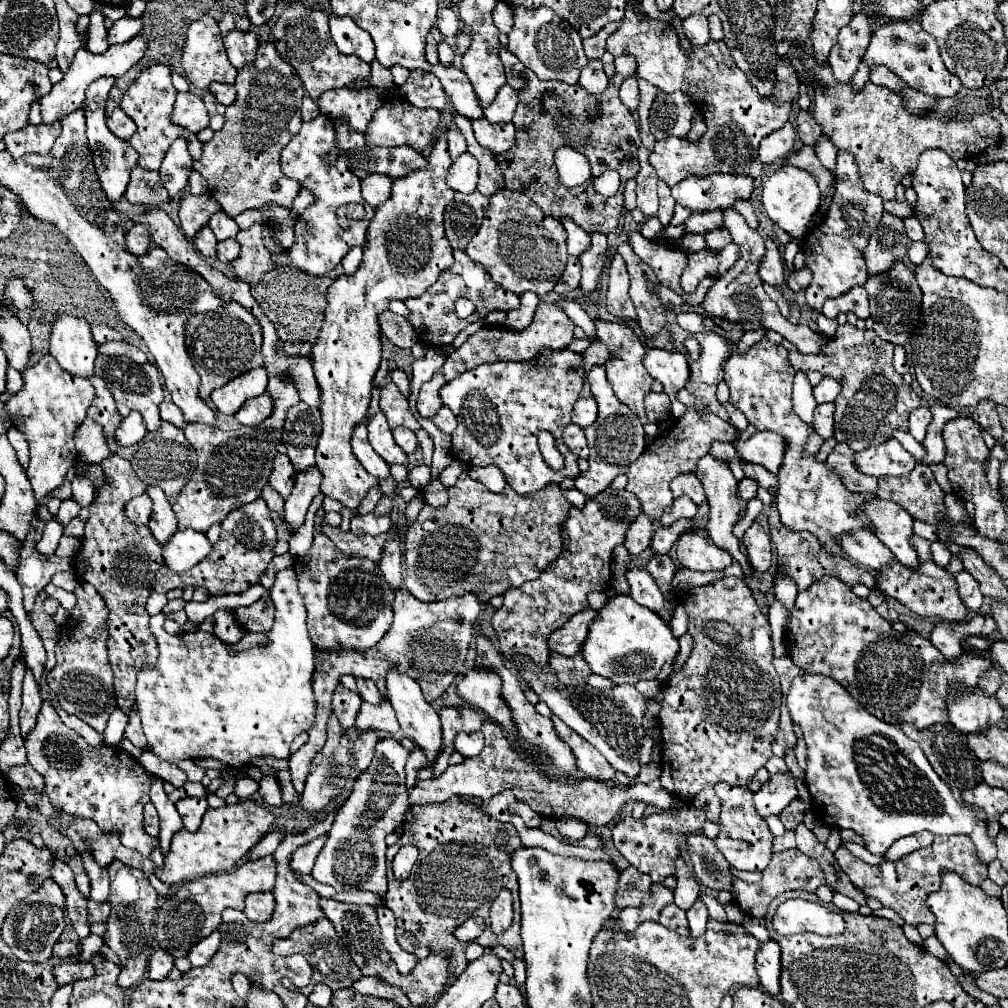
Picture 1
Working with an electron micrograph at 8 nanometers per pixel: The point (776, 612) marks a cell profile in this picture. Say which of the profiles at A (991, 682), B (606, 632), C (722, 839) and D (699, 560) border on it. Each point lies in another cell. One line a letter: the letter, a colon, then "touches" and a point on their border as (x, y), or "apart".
A: apart
B: apart
C: apart
D: apart

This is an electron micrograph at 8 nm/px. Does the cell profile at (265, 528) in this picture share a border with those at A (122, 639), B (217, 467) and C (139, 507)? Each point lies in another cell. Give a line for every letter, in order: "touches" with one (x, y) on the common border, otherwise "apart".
A: touches (155, 576)
B: touches (240, 506)
C: apart

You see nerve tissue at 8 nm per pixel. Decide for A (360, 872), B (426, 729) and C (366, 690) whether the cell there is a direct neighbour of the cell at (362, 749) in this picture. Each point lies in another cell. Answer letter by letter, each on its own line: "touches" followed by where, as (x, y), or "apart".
A: touches (371, 760)
B: apart
C: apart

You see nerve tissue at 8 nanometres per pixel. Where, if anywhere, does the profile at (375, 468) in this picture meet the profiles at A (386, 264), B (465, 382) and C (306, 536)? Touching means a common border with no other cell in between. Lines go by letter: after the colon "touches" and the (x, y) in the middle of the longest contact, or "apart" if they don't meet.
A: touches (356, 457)
B: apart
C: apart

